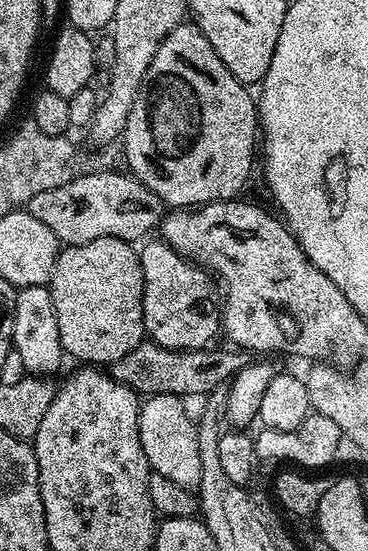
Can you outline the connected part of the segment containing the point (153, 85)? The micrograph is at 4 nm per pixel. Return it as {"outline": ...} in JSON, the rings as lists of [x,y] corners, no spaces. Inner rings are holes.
{"outline":[[[183,22],[164,38],[160,50],[156,50],[156,58],[148,66],[144,74],[144,82],[136,94],[136,102],[132,102],[132,110],[126,119],[126,128],[122,131],[120,144],[126,147],[126,164],[128,172],[137,179],[144,187],[147,187],[152,194],[156,194],[162,200],[163,205],[174,210],[190,210],[195,206],[210,204],[214,200],[232,200],[239,195],[238,192],[246,184],[246,179],[250,176],[250,167],[254,164],[254,139],[259,139],[260,125],[258,122],[258,110],[255,97],[250,97],[251,89],[247,85],[241,84],[237,78],[220,62],[220,54],[212,50],[212,42],[204,38],[204,34],[193,22]]]}

